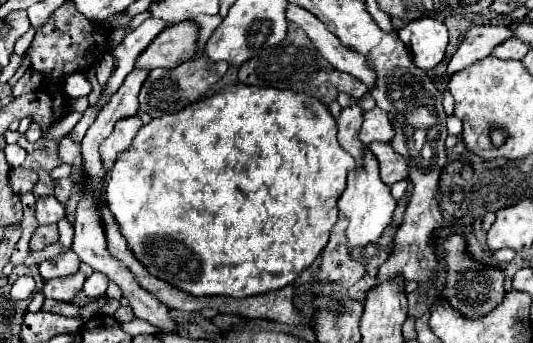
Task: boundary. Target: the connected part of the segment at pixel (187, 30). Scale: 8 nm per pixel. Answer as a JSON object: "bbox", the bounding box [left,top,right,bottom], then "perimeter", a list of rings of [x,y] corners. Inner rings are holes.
{"bbox":[136,20,200,68],"perimeter":[[[194,20],[172,24],[140,54],[136,68],[176,68],[194,58],[198,50],[198,32],[200,26]]]}

